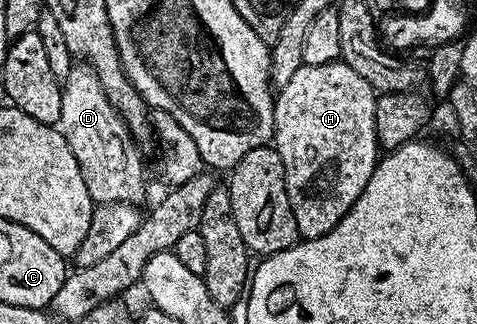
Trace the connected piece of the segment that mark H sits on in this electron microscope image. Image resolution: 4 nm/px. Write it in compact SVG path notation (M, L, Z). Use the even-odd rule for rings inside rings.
M335 62L312 66L303 64L288 86L277 89L274 97L273 147L278 149L284 162L284 174L288 186L288 202L292 202L292 214L296 218L299 237L311 240L328 234L348 214L348 210L360 198L372 170L378 165L380 149L376 138L376 102L374 87L352 66Z

